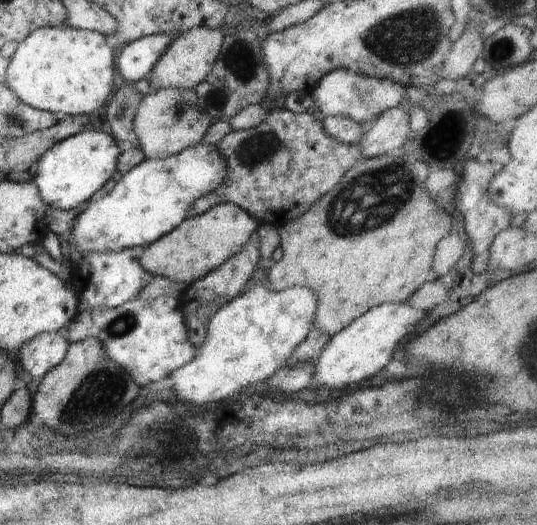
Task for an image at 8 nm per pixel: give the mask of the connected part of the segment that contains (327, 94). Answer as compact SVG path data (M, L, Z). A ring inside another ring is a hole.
M332 70L324 76L316 86L311 95L314 104L318 108L320 117L344 116L352 118L358 124L369 125L376 117L384 114L386 110L399 107L400 102L404 100L406 89L392 80L378 80L370 76L362 76L352 70Z

